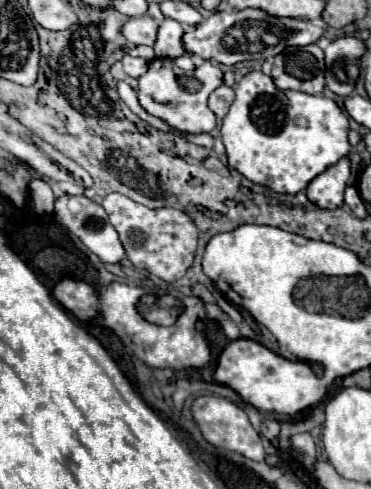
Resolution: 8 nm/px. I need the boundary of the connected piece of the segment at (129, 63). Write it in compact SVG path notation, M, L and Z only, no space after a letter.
M125 54L121 62L123 62L123 70L125 70L125 74L131 76L131 78L139 78L139 76L143 76L143 74L147 72L147 66L149 66L149 62L147 62L145 58L129 56L129 54Z

